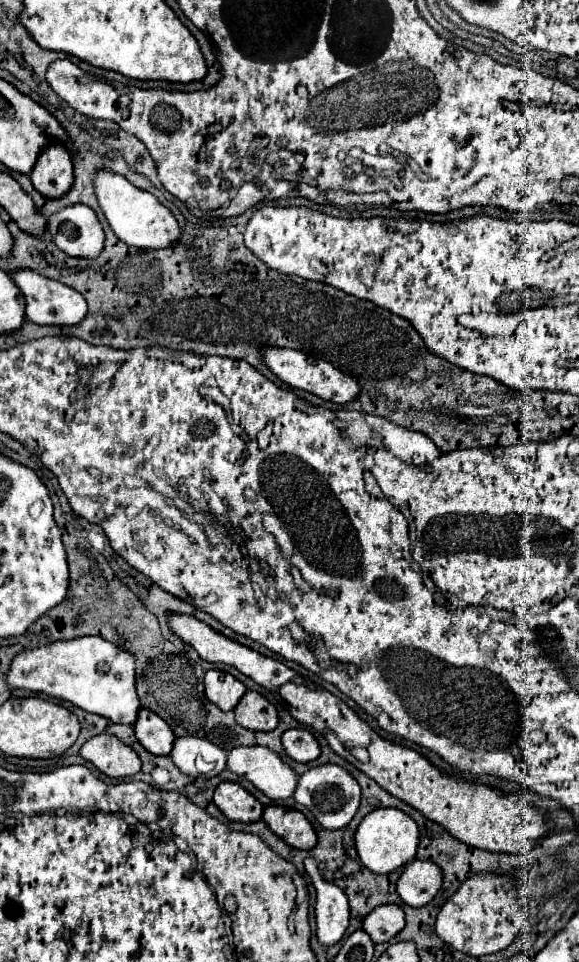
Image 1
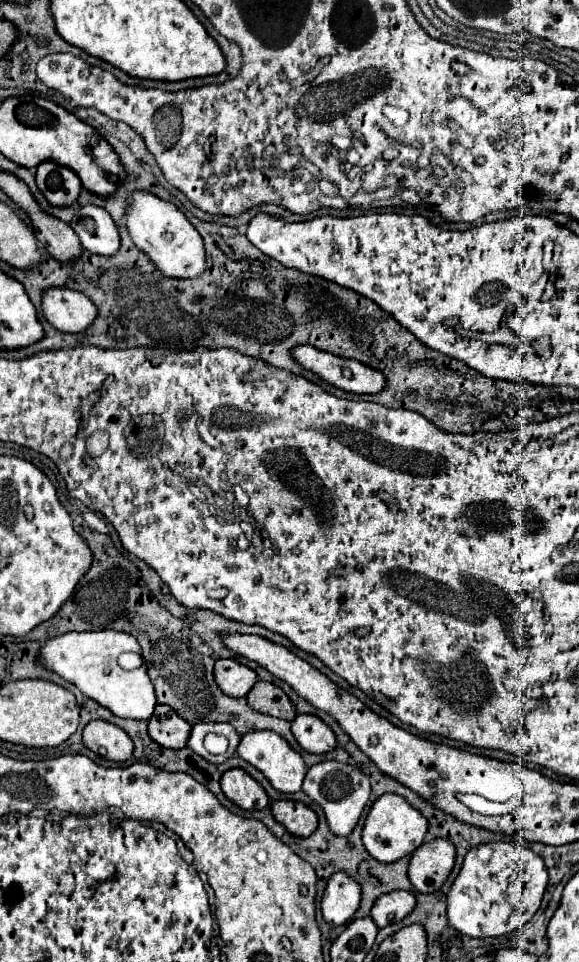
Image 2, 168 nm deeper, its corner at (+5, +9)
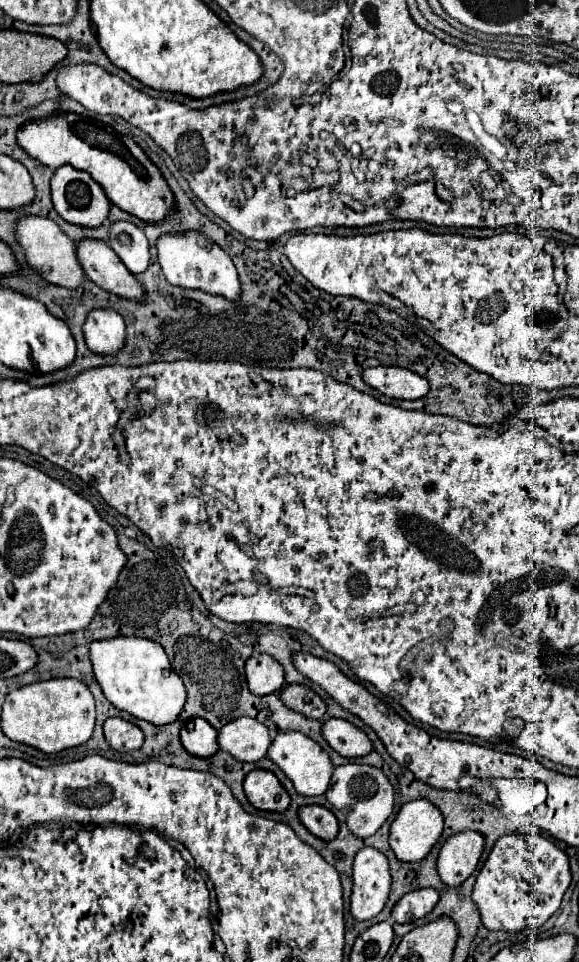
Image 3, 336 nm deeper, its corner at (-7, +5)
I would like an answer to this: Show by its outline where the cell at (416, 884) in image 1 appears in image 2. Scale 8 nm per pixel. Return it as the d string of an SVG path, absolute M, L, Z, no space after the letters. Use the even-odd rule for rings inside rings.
M446 838L426 840L414 854L408 866L410 882L418 892L436 892L446 882L454 868L456 846Z

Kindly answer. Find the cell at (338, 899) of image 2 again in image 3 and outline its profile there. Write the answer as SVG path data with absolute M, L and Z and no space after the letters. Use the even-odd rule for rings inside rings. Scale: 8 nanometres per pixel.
M362 848L354 858L350 914L354 920L374 918L386 904L390 892L388 860L374 848Z

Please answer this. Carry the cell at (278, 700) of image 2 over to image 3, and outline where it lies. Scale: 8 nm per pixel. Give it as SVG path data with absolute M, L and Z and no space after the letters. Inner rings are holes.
M290 684L280 690L280 700L284 700L284 706L292 708L294 712L300 712L306 718L322 720L326 714L324 702L306 686Z

